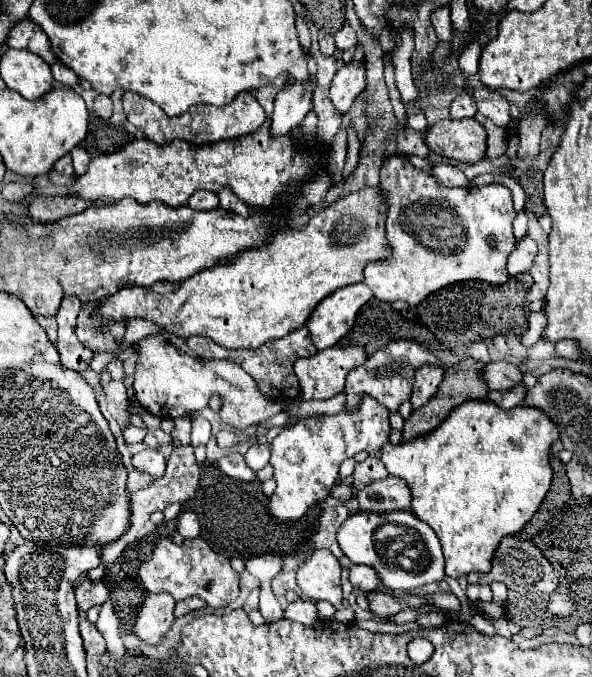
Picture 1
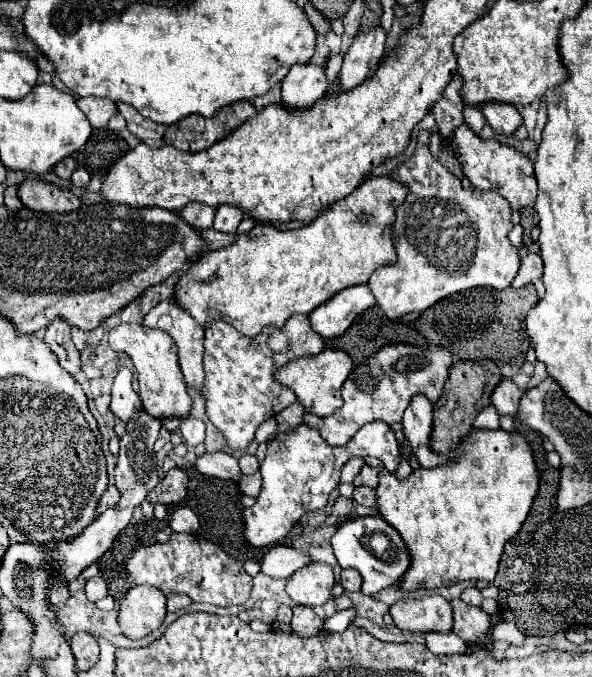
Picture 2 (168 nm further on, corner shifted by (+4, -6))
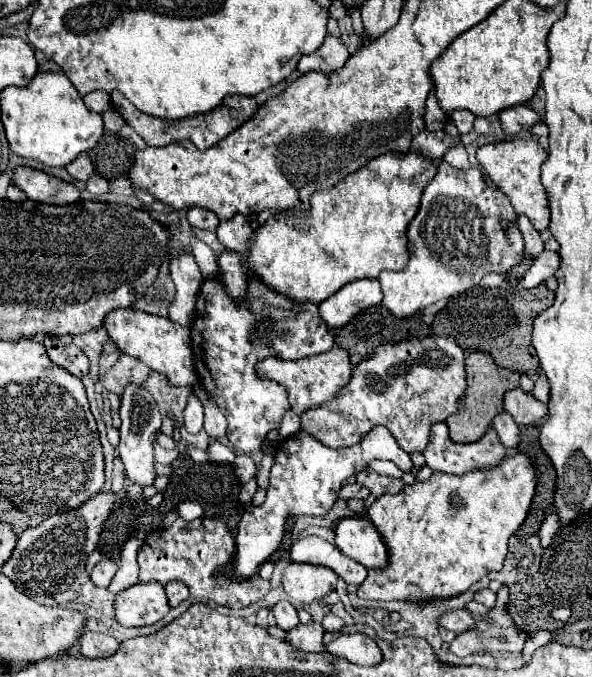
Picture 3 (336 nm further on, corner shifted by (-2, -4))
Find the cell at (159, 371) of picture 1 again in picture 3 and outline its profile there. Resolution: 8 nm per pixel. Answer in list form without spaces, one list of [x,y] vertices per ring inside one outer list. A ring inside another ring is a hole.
[[[133,308],[111,312],[103,326],[107,328],[107,334],[121,352],[141,360],[151,370],[167,376],[171,386],[191,386],[199,382],[191,350],[191,330],[187,326],[179,326],[167,318],[159,318]]]

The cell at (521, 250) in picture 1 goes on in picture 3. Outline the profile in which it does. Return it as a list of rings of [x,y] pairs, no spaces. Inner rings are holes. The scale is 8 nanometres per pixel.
[[[543,250],[535,262],[531,264],[531,268],[527,270],[527,274],[523,276],[521,280],[521,286],[523,288],[535,288],[539,284],[543,284],[549,276],[553,276],[557,272],[557,266],[559,266],[559,254],[557,252],[549,252],[549,250]]]

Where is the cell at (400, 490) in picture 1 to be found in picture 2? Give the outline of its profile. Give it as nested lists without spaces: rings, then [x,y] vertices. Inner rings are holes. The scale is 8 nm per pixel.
[[[357,486],[353,490],[353,500],[357,504],[363,504],[363,506],[377,506],[377,498],[375,498],[375,490],[373,488],[367,488],[367,486]]]

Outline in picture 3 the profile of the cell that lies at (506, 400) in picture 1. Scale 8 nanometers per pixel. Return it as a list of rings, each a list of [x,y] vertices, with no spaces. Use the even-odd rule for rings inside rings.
[[[435,422],[431,426],[431,436],[429,436],[429,444],[423,452],[425,460],[427,460],[427,466],[431,470],[437,470],[437,472],[447,472],[447,474],[463,474],[463,472],[469,472],[469,470],[479,470],[479,468],[487,468],[487,466],[493,466],[495,462],[503,460],[505,456],[505,448],[495,432],[495,428],[489,428],[485,432],[485,436],[481,436],[477,440],[477,444],[455,444],[449,434],[447,434],[447,424],[445,422]]]

